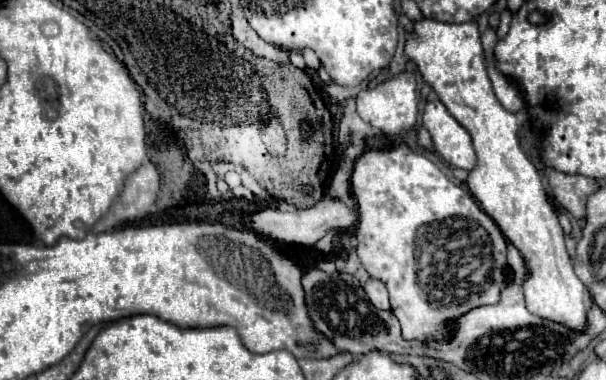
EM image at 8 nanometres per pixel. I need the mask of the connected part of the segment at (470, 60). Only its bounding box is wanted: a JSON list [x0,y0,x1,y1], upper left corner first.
[404,18,588,328]

